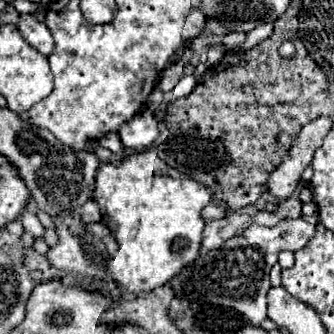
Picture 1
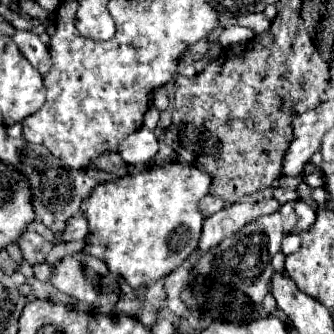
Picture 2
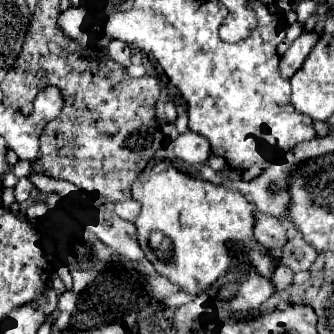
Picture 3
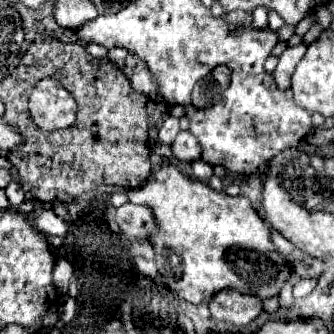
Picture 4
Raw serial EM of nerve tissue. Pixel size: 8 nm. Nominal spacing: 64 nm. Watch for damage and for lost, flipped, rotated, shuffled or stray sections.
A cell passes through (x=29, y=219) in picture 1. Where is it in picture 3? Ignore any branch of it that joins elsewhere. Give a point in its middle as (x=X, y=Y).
(x=299, y=256)

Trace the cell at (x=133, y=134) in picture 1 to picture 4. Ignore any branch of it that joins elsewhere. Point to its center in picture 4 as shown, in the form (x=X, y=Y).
(x=185, y=147)

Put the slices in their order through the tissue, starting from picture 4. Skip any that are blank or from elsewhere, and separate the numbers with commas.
4, 3, 2, 1

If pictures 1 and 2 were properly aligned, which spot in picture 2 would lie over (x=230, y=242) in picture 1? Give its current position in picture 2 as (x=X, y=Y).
(x=235, y=228)

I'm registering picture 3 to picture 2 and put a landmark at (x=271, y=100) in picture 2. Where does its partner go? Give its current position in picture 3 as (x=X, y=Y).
(x=62, y=100)

